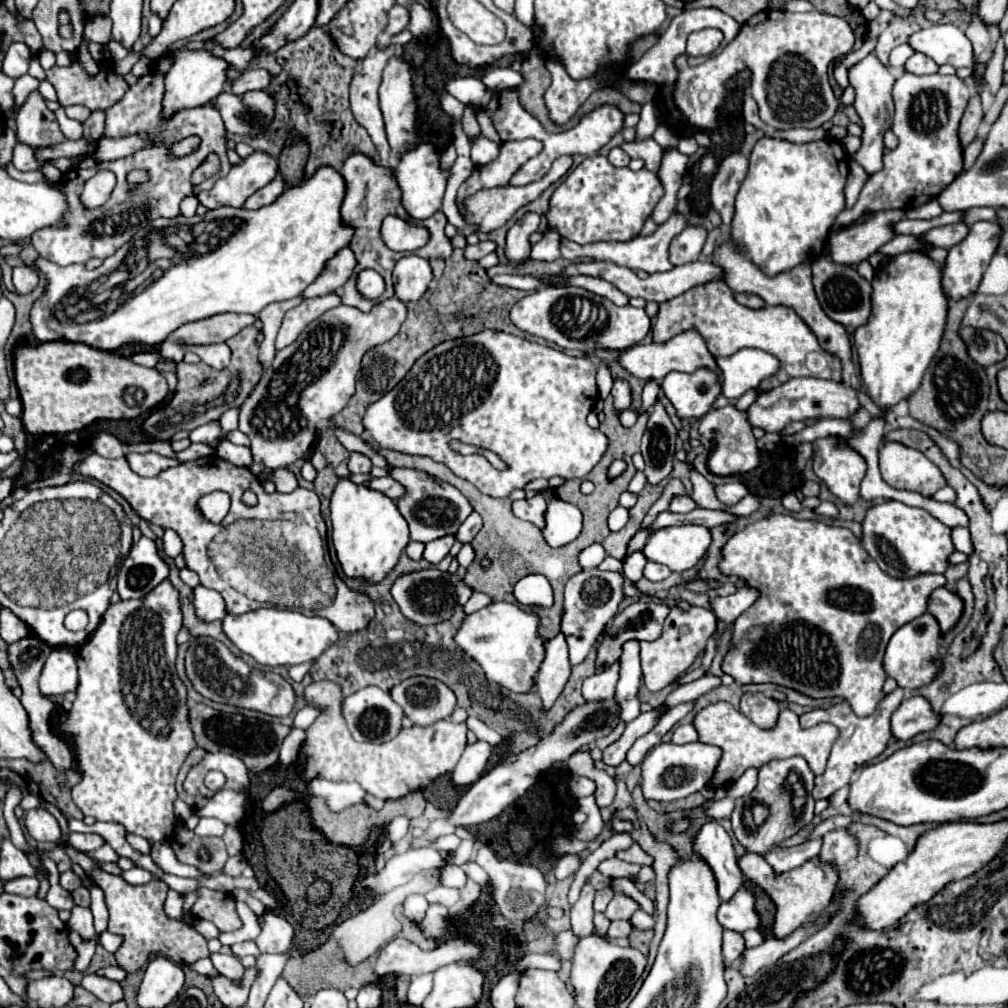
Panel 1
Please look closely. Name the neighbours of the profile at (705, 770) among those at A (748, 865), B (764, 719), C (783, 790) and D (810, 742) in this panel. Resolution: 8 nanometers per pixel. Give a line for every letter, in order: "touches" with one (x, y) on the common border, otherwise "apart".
A: apart
B: apart
C: apart
D: touches (719, 758)

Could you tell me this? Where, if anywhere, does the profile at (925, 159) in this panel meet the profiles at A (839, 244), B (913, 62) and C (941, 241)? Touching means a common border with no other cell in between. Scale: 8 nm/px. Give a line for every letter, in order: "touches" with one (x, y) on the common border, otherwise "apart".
A: touches (888, 209)
B: touches (919, 75)
C: apart

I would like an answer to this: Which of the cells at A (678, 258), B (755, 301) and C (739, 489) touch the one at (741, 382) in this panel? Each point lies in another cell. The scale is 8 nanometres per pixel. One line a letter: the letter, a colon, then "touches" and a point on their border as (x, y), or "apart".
A: apart
B: apart
C: apart

